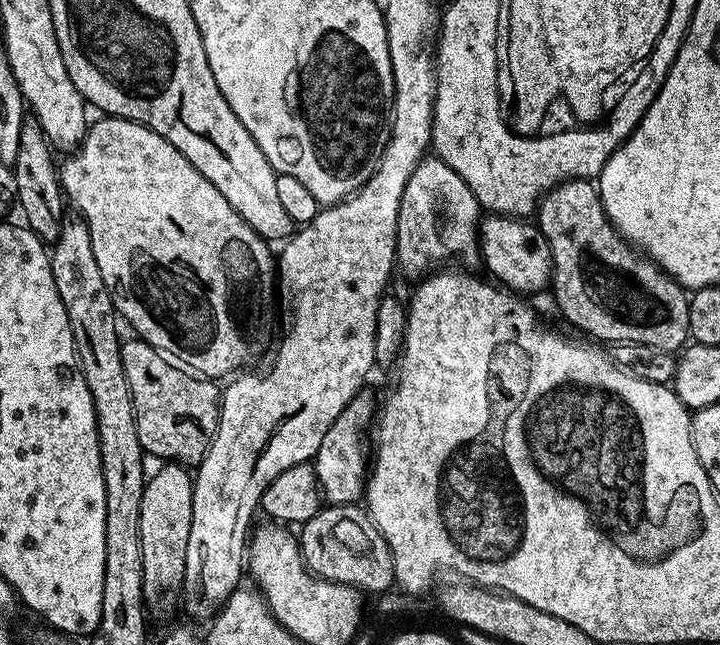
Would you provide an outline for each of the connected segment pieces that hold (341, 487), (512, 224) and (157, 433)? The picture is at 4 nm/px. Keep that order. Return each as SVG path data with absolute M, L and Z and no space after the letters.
M357 398L338 414L334 426L326 430L322 437L322 446L318 446L314 457L313 468L319 480L323 497L331 504L353 504L363 499L367 487L367 477L370 468L369 461L364 461L364 452L360 449L360 427L371 421L374 416L372 404L368 400Z
M488 214L481 225L480 252L490 271L503 287L517 293L540 292L552 283L550 242L541 235L535 223L515 216Z
M139 338L125 339L120 346L122 370L126 370L126 382L134 402L134 418L138 426L138 442L144 447L149 457L157 456L160 462L175 462L185 466L199 465L206 454L212 436L220 421L221 389L216 389L217 381L212 378L201 378L185 370L179 363L173 362L160 349Z

